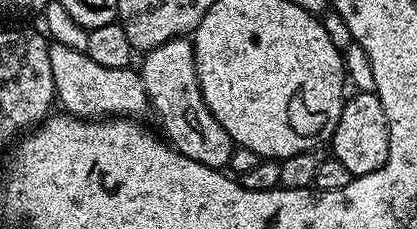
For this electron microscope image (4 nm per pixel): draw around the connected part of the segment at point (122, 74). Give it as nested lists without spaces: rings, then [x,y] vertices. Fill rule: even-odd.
[[[51,42],[48,45],[49,68],[53,68],[53,84],[58,105],[75,118],[102,120],[112,116],[143,116],[148,113],[149,103],[143,75],[138,69],[104,68],[84,51],[65,48],[65,44]]]

